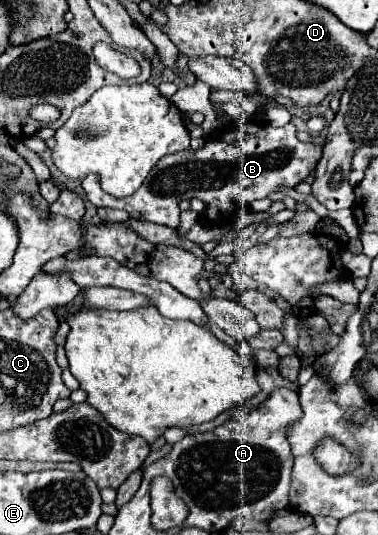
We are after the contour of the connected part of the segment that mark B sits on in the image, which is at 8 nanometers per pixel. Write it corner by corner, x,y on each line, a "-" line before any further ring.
264,122
240,132
218,132
216,136
206,138
204,146
198,150
188,148
162,158
162,162
154,166
150,178
146,178
146,182
132,196
116,198
106,194
100,188
98,174
88,174
82,180
82,186
94,206
120,208
130,212
130,216
136,220
148,220
176,228
178,202
186,198
200,198
206,204
206,208
200,212
202,220
232,224
244,216
250,202
268,198
280,188
294,188
300,184
310,174
310,166
316,166
320,156
322,148
318,144
314,146
296,138
294,124
274,128

